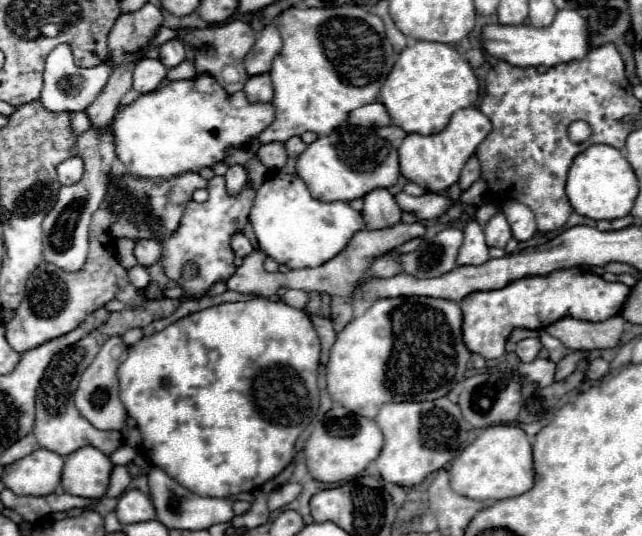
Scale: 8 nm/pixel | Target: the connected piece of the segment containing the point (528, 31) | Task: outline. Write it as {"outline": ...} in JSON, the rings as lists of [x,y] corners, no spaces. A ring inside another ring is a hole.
{"outline":[[[576,9],[557,12],[553,24],[545,28],[533,28],[529,24],[521,26],[501,26],[489,24],[481,32],[483,46],[489,54],[507,60],[513,66],[557,66],[573,60],[583,60],[589,54],[589,28],[585,28],[585,18]]]}

